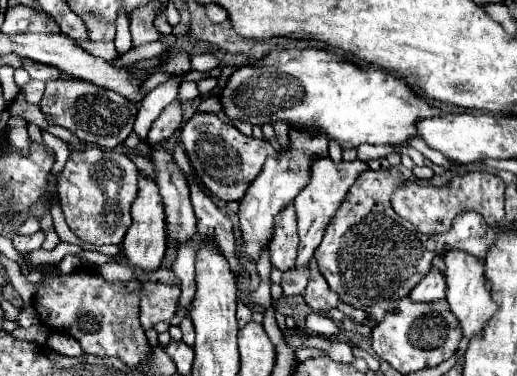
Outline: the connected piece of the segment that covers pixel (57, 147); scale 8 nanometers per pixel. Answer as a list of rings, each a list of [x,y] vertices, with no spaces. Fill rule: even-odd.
[[[42,131],[42,140],[45,145],[54,150],[56,161],[51,170],[51,176],[59,174],[64,166],[66,161],[68,160],[68,156],[70,154],[71,147],[68,143],[64,142],[60,138],[46,132]]]

